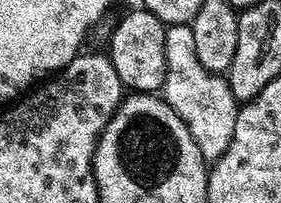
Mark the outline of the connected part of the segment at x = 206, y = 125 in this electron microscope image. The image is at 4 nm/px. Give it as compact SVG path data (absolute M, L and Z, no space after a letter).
M169 24L165 27L166 74L162 89L163 100L172 107L174 114L186 122L190 138L198 142L202 158L214 162L226 154L230 138L234 138L234 122L238 111L238 101L230 90L227 79L219 72L210 72L198 62L194 54L194 34L191 24Z

